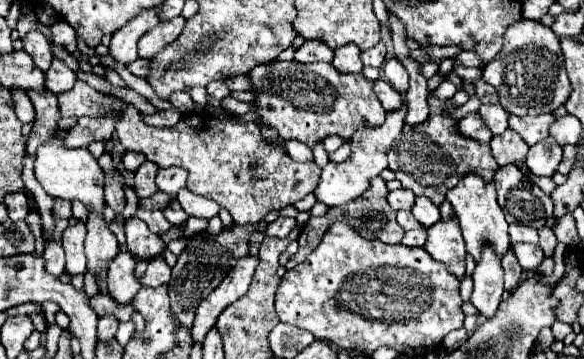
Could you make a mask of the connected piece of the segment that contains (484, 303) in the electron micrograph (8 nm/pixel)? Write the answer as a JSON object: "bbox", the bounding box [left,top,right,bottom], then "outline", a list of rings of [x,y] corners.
{"bbox":[470,246,504,318],"outline":[[[486,246],[482,250],[482,260],[476,264],[472,278],[474,292],[470,296],[470,302],[476,306],[480,316],[492,318],[504,294],[504,270],[494,248]]]}

